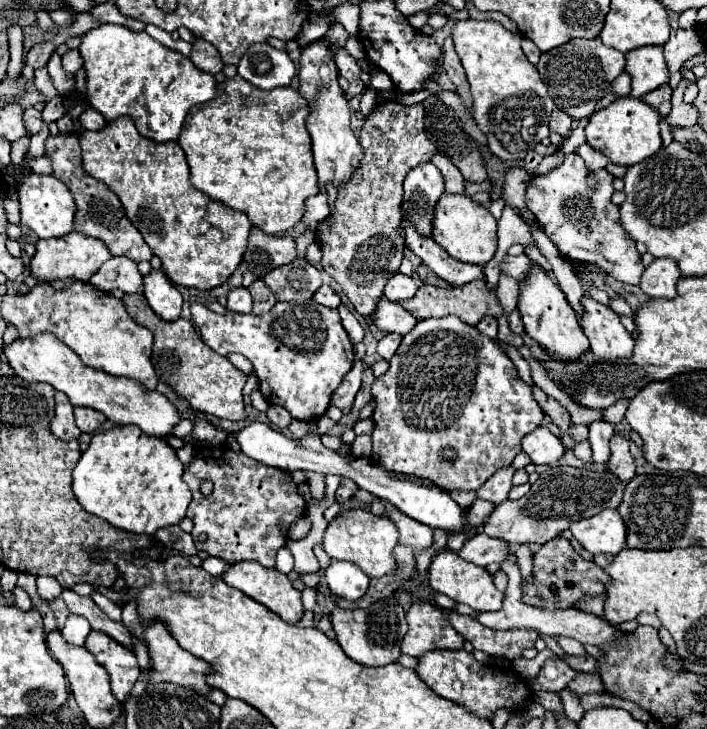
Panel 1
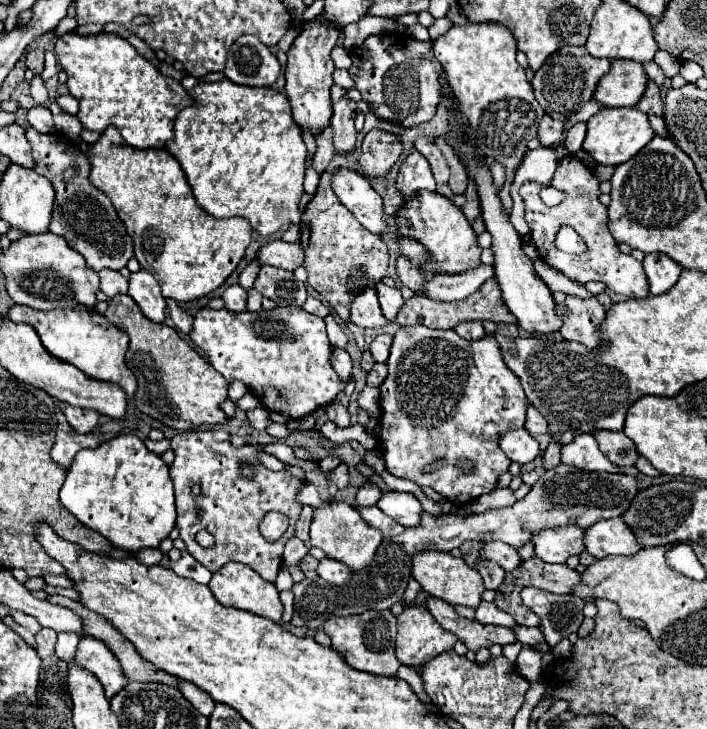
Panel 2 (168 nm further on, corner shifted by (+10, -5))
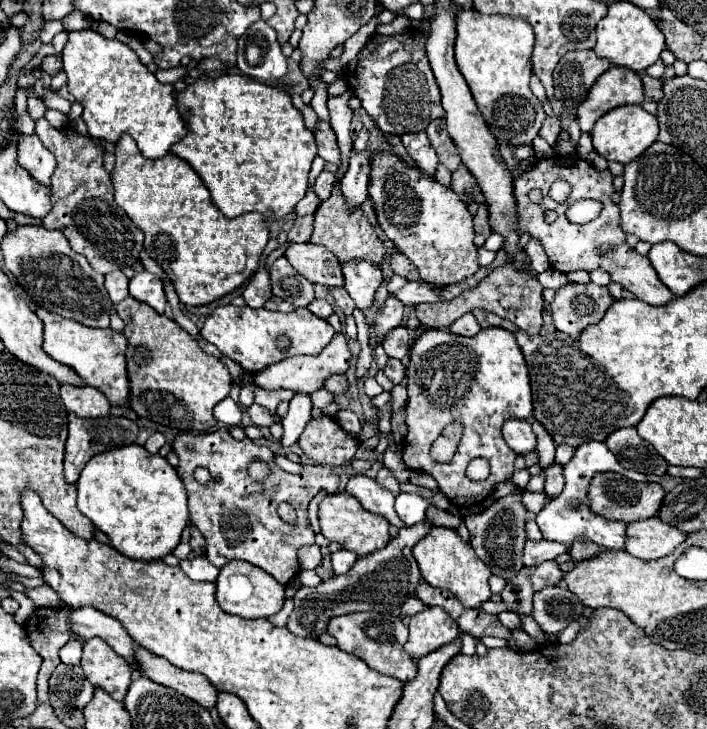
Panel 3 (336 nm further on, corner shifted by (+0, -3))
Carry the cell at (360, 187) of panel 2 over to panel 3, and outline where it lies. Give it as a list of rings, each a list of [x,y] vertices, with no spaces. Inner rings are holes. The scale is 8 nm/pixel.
[[[317,122],[315,124],[315,130],[313,130],[313,136],[315,136],[315,142],[317,142],[317,150],[319,150],[319,156],[325,160],[325,162],[333,162],[333,164],[341,164],[339,160],[339,148],[337,148],[337,138],[335,138],[335,132],[333,128],[329,126],[329,122]]]

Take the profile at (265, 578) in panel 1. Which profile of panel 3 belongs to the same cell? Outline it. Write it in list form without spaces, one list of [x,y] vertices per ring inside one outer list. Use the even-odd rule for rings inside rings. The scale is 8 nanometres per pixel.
[[[233,560],[227,562],[221,570],[219,576],[215,580],[217,586],[217,602],[223,610],[227,610],[229,614],[237,614],[241,618],[261,618],[261,616],[271,616],[275,612],[279,612],[279,608],[285,602],[285,588],[273,578],[269,576],[265,570],[249,564],[249,562],[241,562],[241,560]]]

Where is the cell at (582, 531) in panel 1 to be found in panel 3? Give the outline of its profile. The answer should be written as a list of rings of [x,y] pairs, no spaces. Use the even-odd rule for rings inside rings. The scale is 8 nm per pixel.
[[[659,518],[631,522],[627,526],[627,552],[641,560],[659,560],[669,556],[681,542],[685,542],[687,532],[661,522]]]

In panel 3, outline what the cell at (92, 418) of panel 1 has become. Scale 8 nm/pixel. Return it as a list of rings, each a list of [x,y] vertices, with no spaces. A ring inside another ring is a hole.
[[[61,384],[61,400],[67,410],[83,418],[107,416],[109,406],[111,406],[107,396],[103,396],[103,392],[99,392],[97,388],[89,384],[81,384],[81,386]]]

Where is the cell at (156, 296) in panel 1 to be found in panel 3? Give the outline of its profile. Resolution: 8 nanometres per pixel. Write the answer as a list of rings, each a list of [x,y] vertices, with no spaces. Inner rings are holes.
[[[139,272],[129,280],[129,296],[139,302],[149,304],[159,314],[163,314],[163,308],[167,304],[165,294],[163,294],[163,282],[159,276],[151,272]]]

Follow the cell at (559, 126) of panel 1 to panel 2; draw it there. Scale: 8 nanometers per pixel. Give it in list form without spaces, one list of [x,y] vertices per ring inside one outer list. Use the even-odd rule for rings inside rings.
[[[543,116],[541,124],[539,124],[539,132],[537,132],[539,142],[543,146],[551,146],[551,144],[561,140],[561,134],[563,134],[563,122],[561,120],[553,120],[549,116]]]

